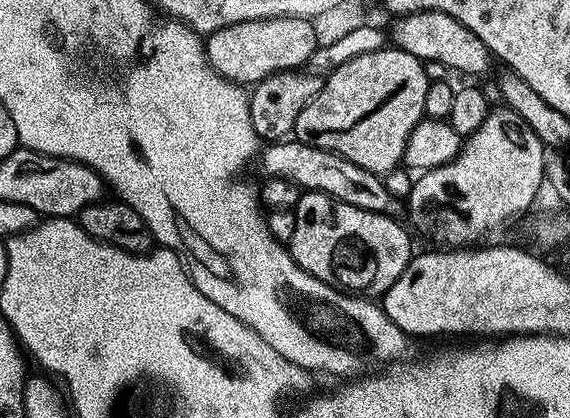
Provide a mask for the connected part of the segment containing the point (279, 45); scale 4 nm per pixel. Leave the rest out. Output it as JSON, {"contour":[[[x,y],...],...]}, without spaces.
{"contour":[[[283,16],[225,26],[206,37],[205,47],[214,72],[240,86],[254,86],[274,72],[302,69],[315,53],[316,42],[311,20]]]}

